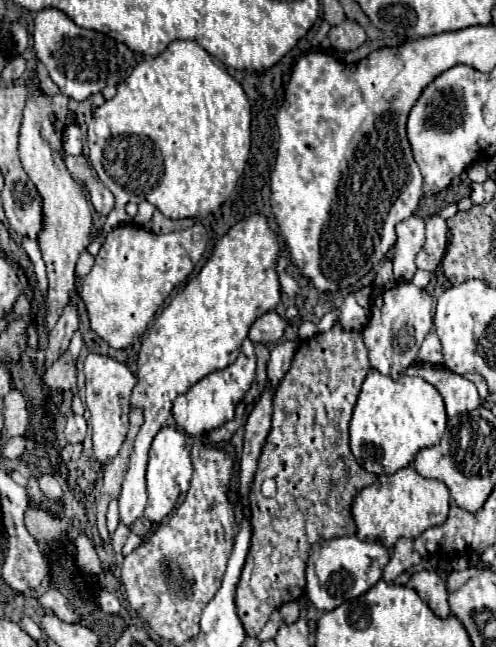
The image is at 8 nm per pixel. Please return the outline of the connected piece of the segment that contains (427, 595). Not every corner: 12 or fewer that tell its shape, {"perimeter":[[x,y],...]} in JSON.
{"perimeter":[[418,571],[406,585],[438,617],[450,615],[444,581]]}

